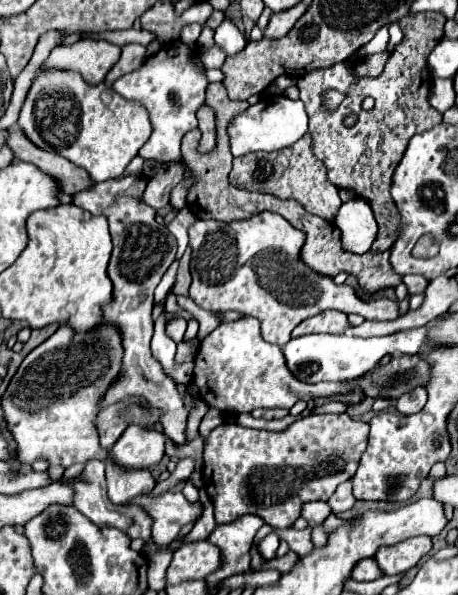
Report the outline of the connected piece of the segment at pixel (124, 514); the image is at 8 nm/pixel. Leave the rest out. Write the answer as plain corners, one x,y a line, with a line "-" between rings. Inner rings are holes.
87,461
85,471
81,473
83,481
77,481
75,487
75,507
87,517
91,519
95,525
99,527
117,527
123,533
127,533
131,539
149,539
151,537
151,517
147,517
145,511
141,511
135,505
129,507
115,507
111,505
109,497
107,497
107,483
105,483
105,463
103,461

